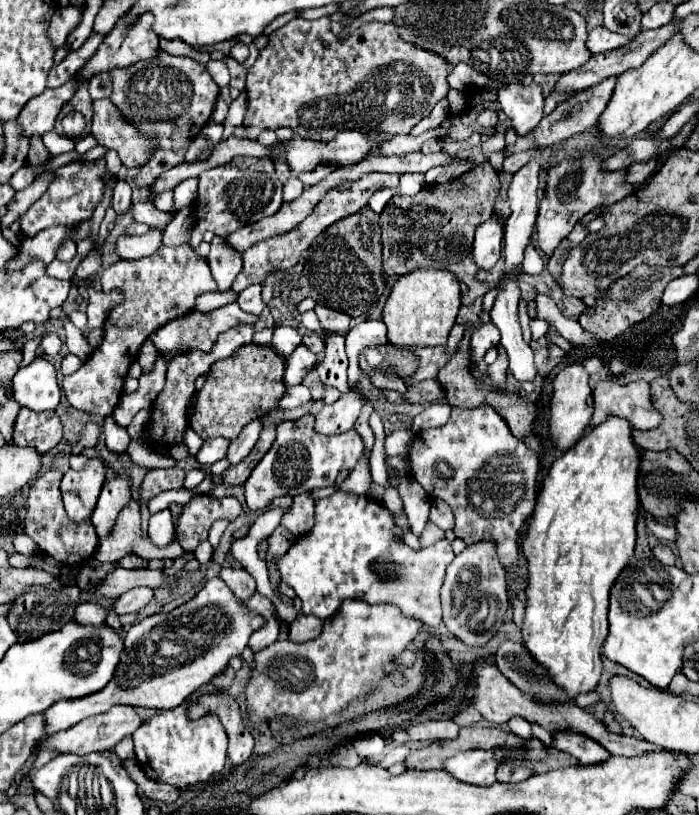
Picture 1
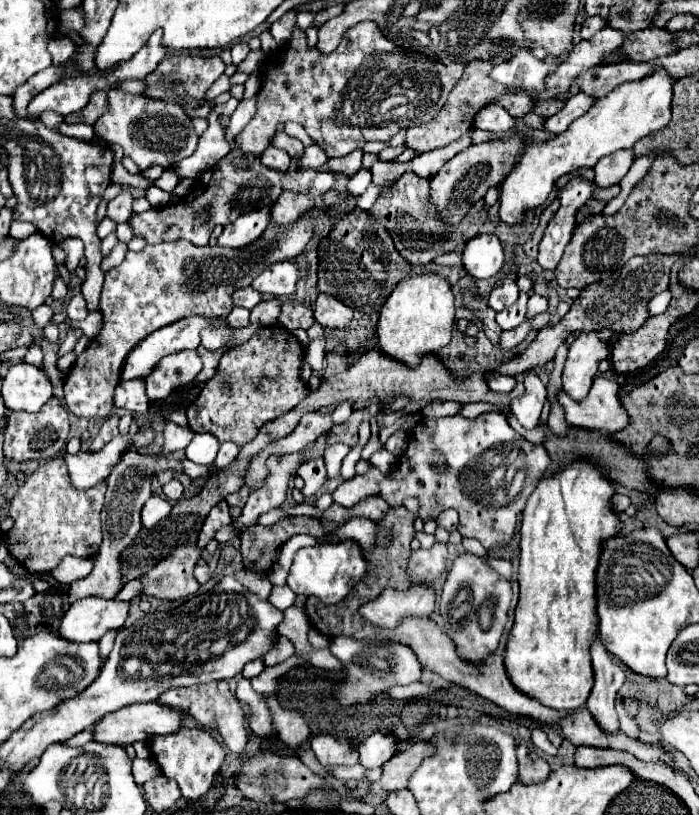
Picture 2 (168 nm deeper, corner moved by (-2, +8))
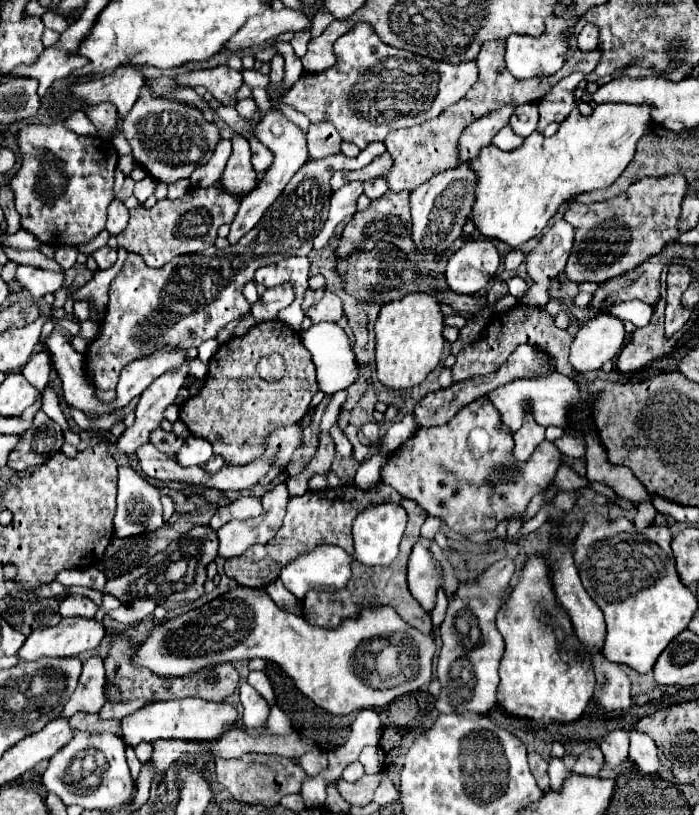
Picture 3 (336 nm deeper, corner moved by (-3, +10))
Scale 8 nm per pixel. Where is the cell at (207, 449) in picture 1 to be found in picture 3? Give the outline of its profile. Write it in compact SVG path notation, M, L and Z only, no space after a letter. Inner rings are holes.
M189 436L183 448L177 452L175 460L183 466L205 466L205 462L213 456L211 444L207 440L199 440L197 436Z

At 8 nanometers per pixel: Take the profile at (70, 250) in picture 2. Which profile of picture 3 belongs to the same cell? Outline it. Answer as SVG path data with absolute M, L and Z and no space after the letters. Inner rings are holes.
M103 246L103 248L95 250L91 256L97 260L99 270L105 270L105 268L109 268L117 260L117 250L115 248L109 248L109 246Z

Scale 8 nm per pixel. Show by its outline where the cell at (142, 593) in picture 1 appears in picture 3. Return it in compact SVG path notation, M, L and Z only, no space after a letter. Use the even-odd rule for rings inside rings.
M67 618L61 620L57 626L49 628L37 628L29 634L21 648L21 656L25 660L37 660L41 656L79 656L81 652L91 652L99 646L99 642L105 638L105 624L91 618Z

